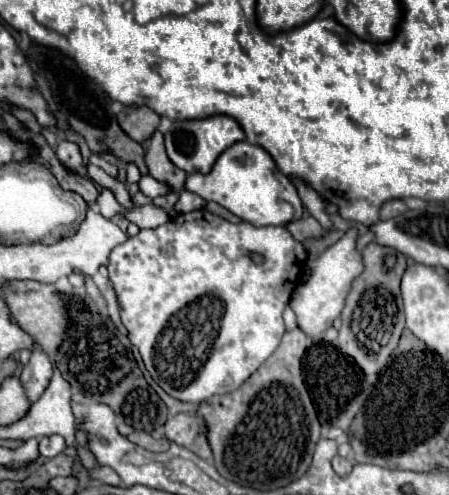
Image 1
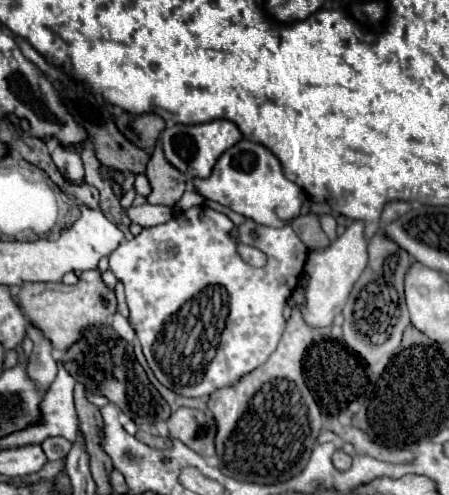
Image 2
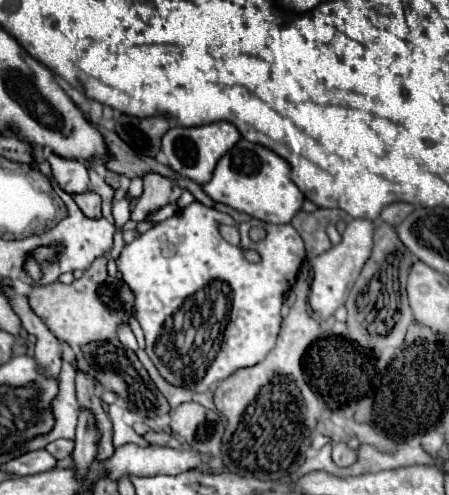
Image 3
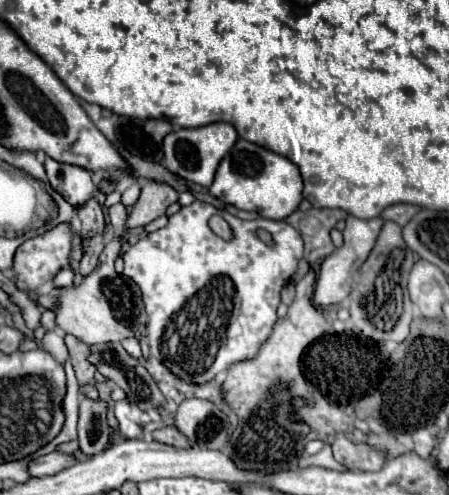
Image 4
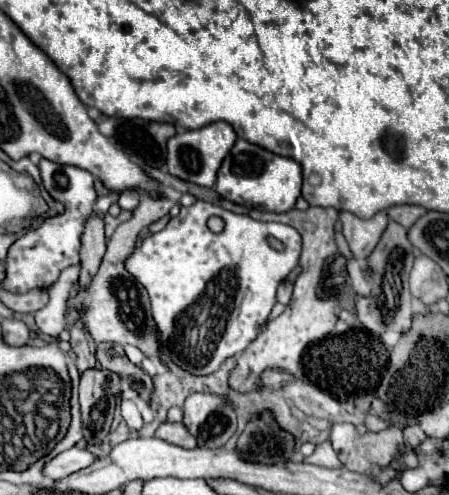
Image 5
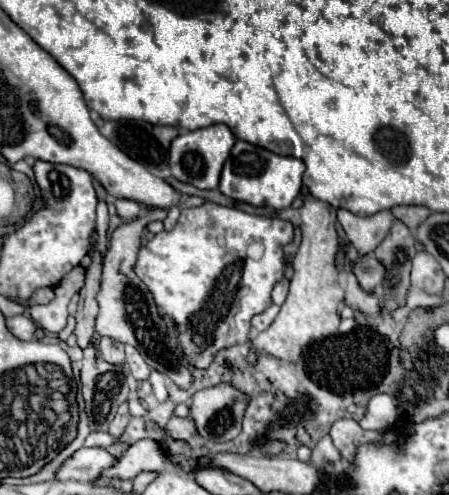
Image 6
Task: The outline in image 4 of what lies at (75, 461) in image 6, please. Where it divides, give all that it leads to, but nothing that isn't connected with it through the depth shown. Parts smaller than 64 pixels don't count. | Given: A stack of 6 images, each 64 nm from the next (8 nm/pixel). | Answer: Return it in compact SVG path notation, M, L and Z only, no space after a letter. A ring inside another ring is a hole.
M52 452L46 456L32 458L28 462L28 470L32 476L52 476L52 474L58 474L60 470L64 470L72 464L74 464L74 456L64 456L60 452Z

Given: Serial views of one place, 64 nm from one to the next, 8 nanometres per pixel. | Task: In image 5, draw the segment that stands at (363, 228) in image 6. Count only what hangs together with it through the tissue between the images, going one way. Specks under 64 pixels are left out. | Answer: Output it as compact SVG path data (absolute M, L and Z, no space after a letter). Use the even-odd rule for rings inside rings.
M340 212L340 220L344 224L342 232L350 246L350 252L358 260L364 260L370 256L370 252L378 244L380 236L388 224L386 212L378 212L370 220L362 220L362 218L354 216L352 212Z

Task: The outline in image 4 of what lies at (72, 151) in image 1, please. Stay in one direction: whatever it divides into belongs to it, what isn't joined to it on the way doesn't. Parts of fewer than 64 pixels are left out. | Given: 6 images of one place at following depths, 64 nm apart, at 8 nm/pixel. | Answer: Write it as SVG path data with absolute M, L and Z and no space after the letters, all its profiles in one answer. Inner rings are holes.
M46 158L44 162L48 180L56 192L60 192L70 204L78 206L94 196L94 182L92 174L86 168L72 166L72 164L62 164L52 158Z

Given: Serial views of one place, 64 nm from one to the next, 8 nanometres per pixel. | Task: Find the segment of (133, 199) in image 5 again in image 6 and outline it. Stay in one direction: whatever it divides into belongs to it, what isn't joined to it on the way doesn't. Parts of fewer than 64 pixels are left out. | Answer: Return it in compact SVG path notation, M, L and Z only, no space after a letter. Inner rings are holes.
M118 198L118 200L116 200L116 210L118 210L118 216L120 216L122 220L134 220L134 218L140 214L142 206L136 204L136 200Z

